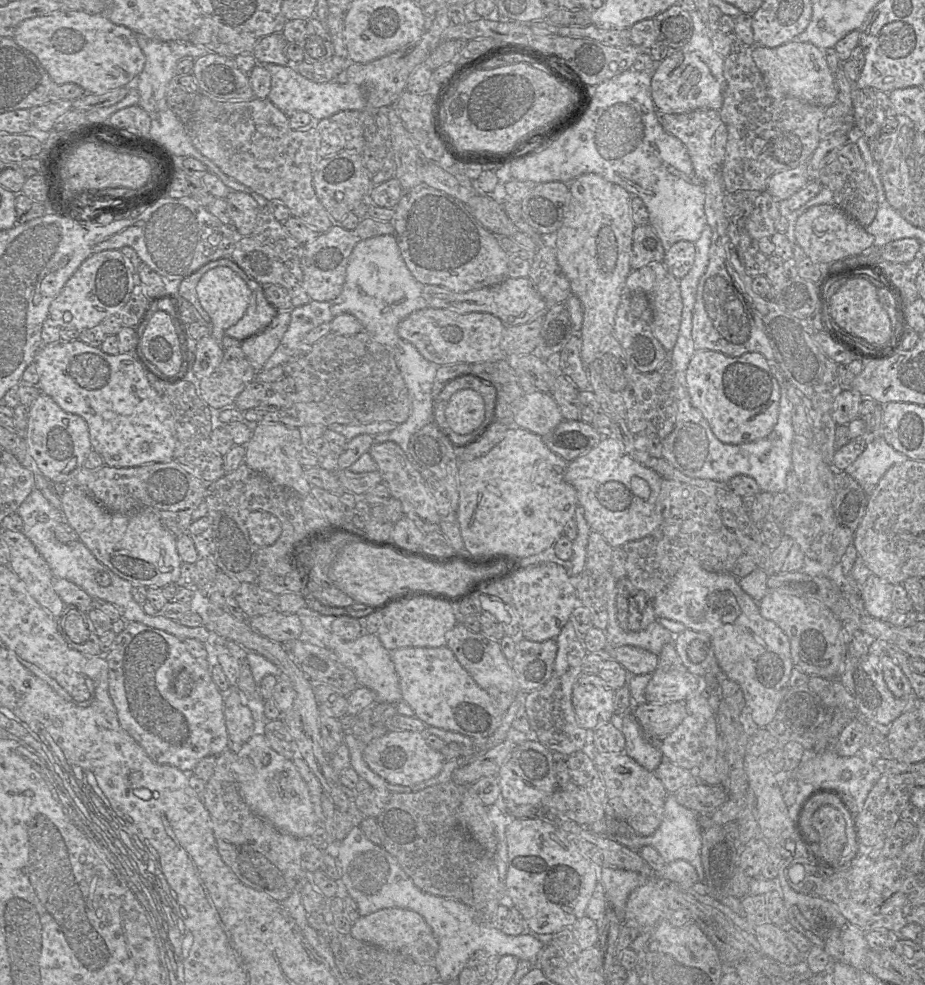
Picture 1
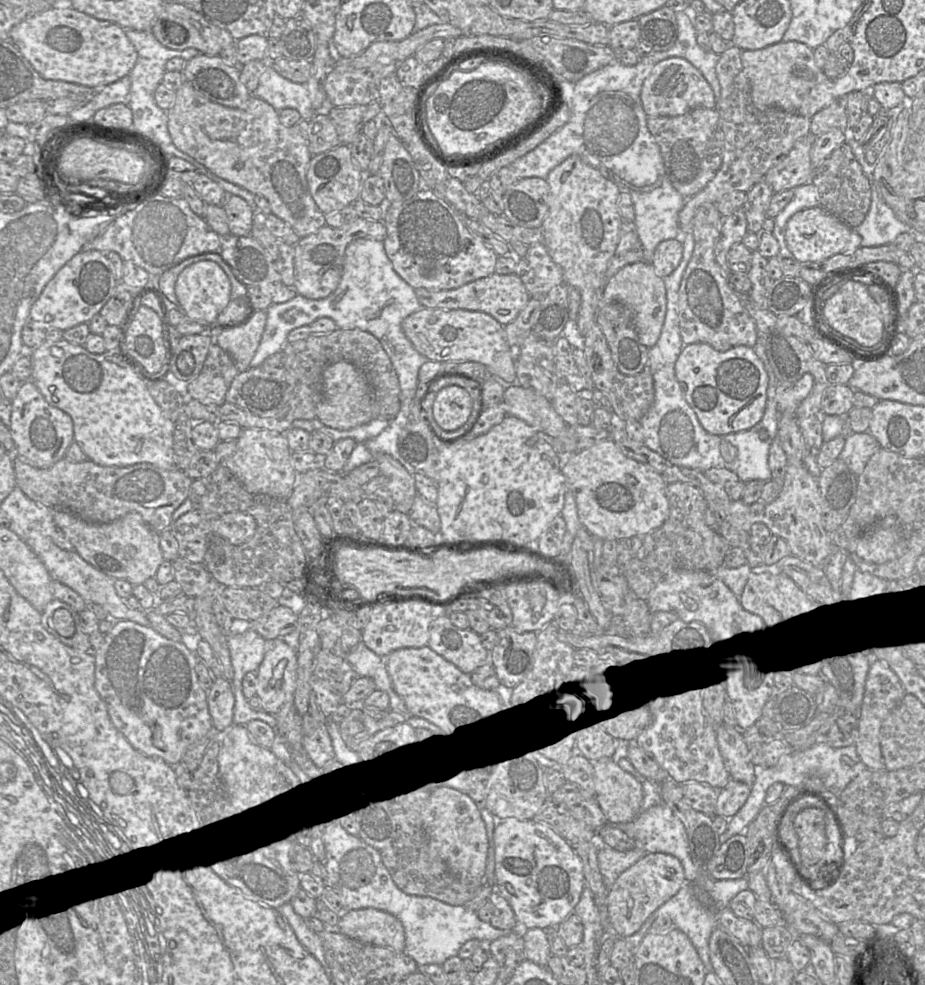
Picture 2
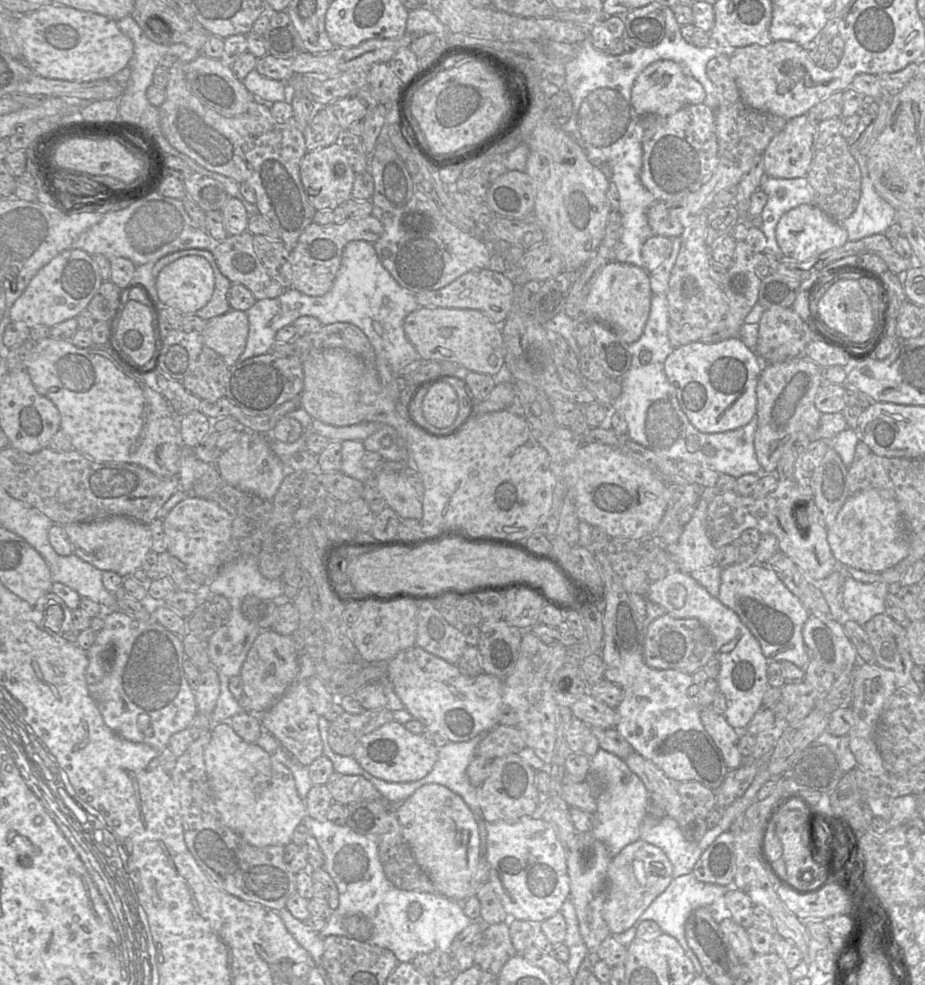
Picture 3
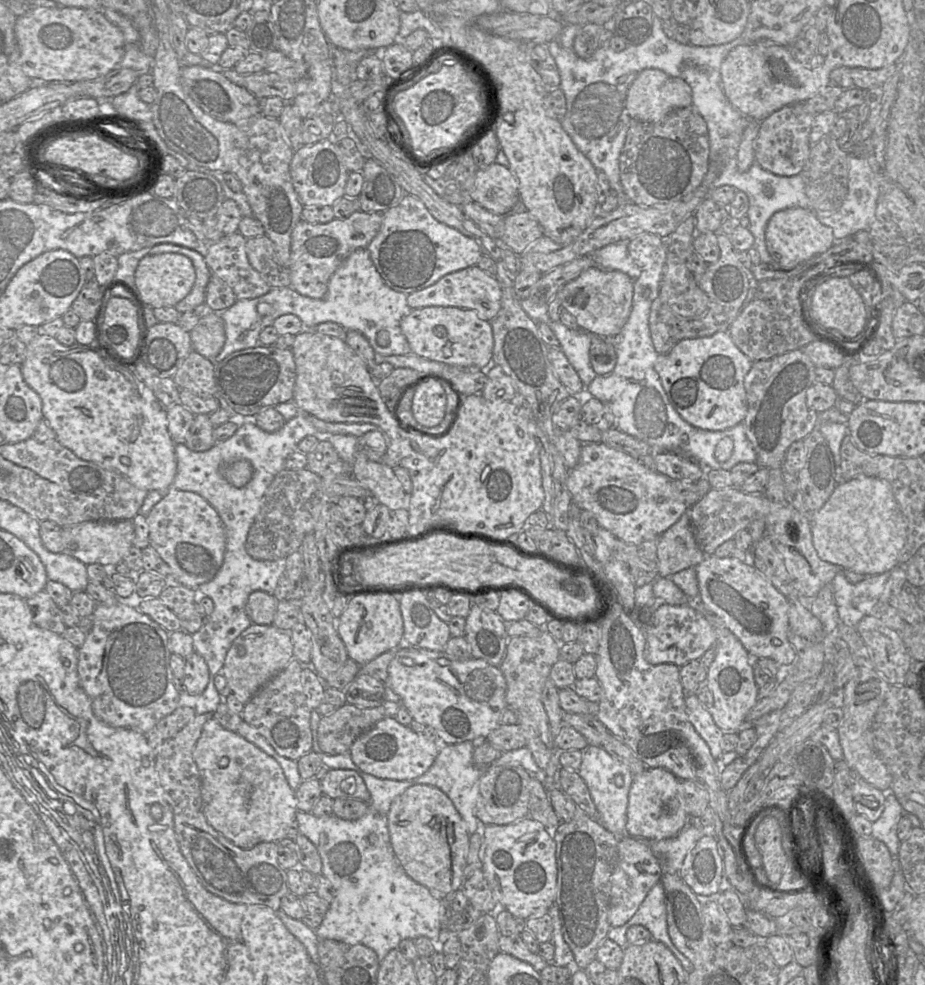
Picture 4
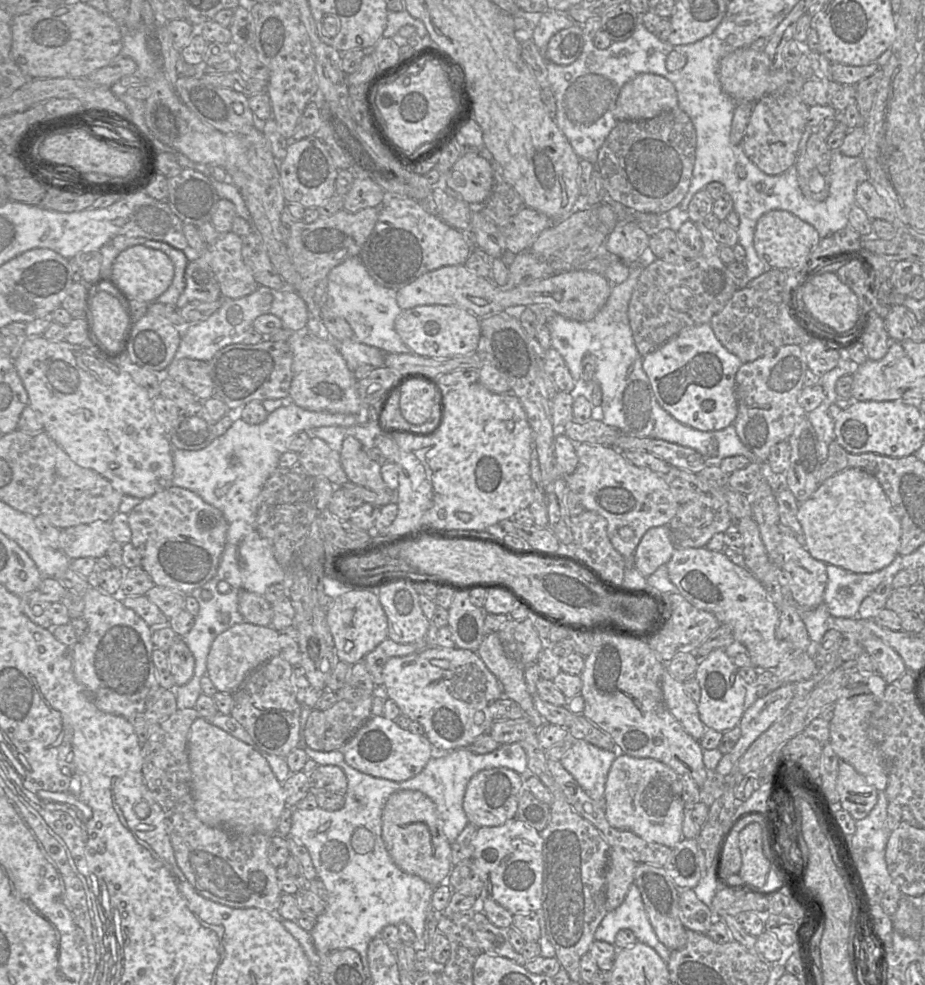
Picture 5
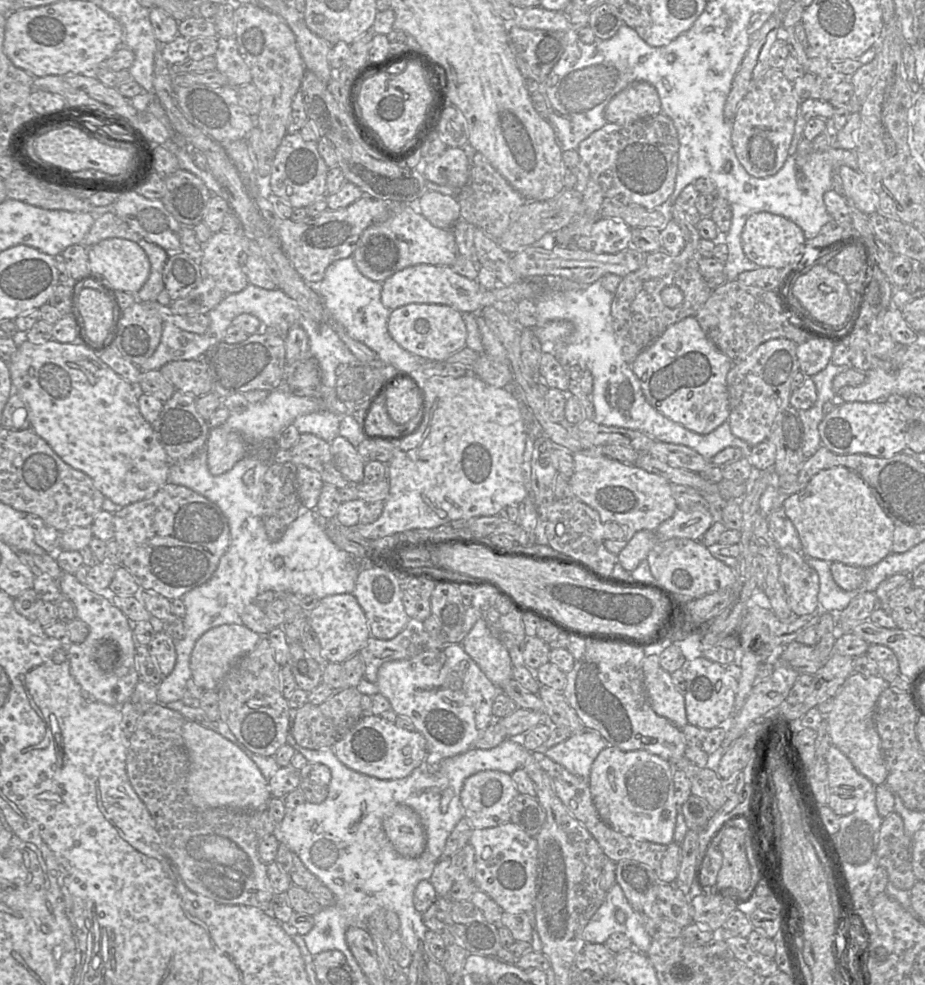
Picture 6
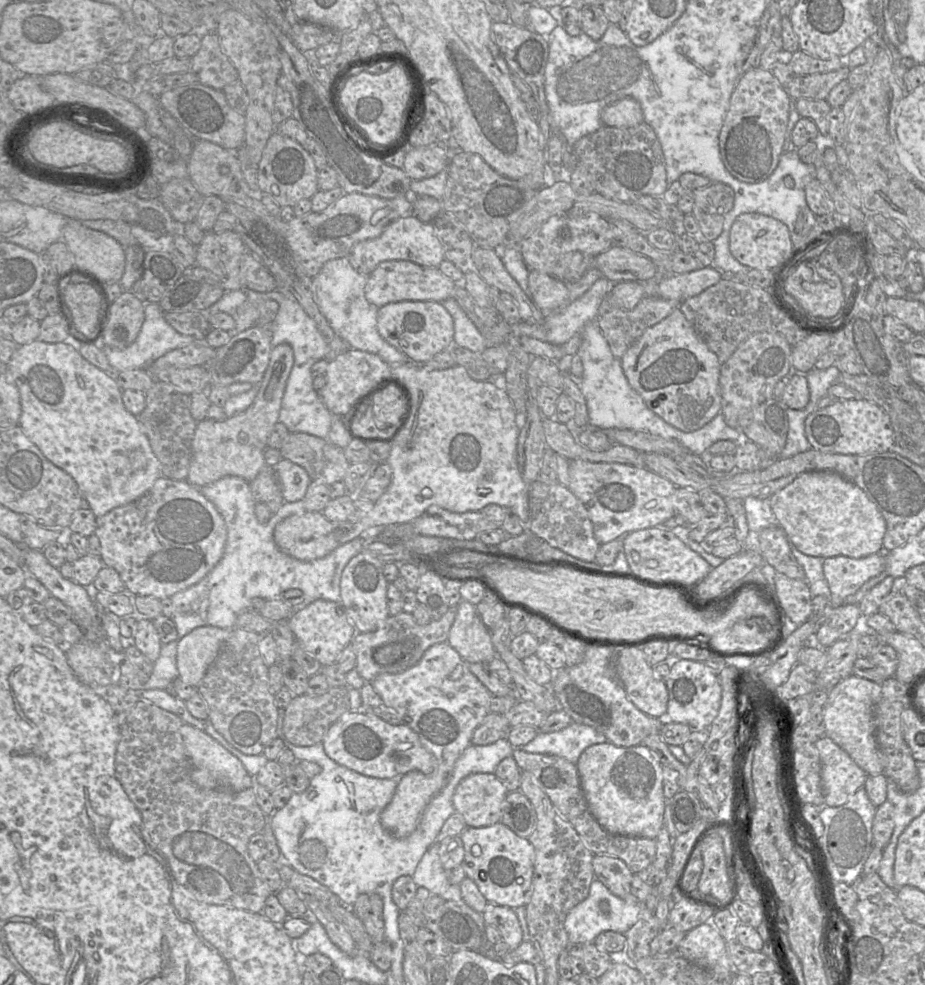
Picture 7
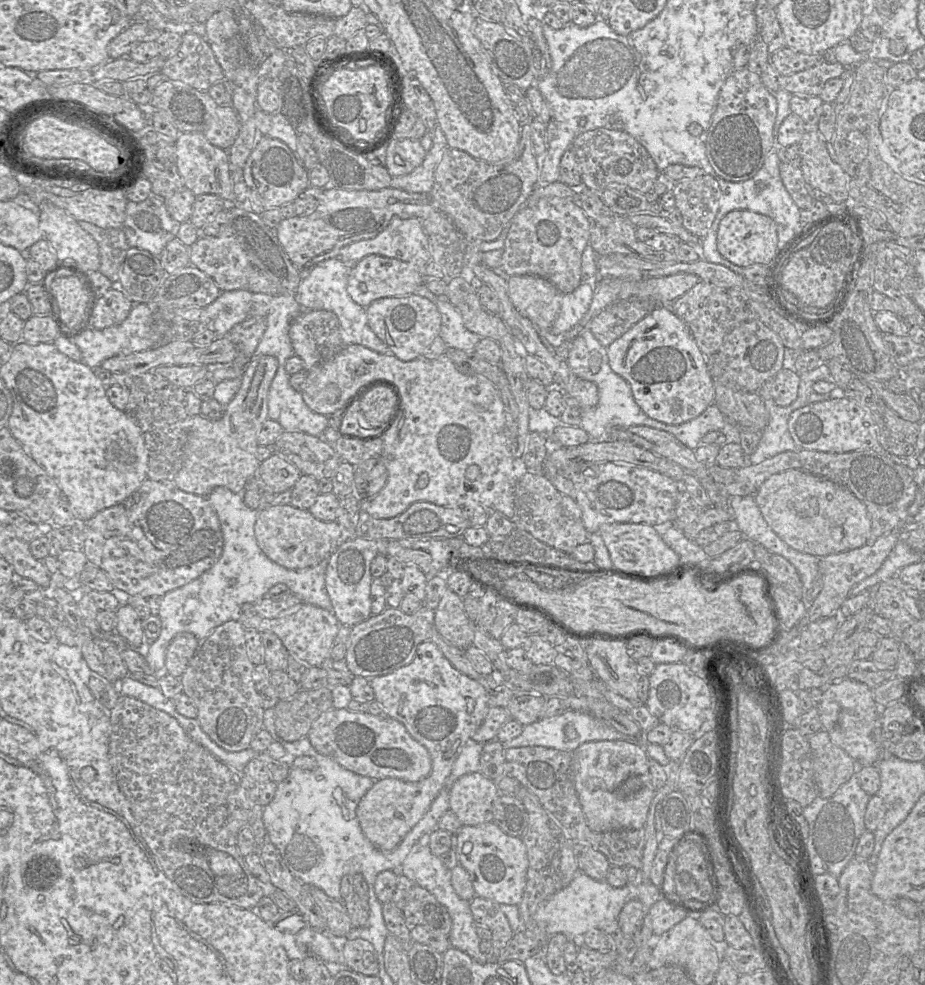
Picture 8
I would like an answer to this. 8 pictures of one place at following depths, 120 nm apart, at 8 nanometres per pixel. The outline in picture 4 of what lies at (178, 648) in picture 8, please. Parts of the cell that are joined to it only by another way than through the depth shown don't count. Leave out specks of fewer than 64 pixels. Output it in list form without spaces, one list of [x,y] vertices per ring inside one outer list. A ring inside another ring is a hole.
[[[253,623],[233,641],[223,667],[217,674],[222,674],[227,679],[232,694],[242,703],[246,703],[293,658],[293,644],[289,632],[279,630],[273,625]]]

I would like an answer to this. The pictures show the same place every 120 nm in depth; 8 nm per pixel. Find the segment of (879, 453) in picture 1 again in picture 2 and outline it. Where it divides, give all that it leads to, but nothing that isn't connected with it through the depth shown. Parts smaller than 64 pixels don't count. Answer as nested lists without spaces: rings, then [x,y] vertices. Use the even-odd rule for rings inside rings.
[[[852,432],[845,438],[839,458],[858,476],[863,472],[870,457],[879,449],[879,443],[869,432]]]

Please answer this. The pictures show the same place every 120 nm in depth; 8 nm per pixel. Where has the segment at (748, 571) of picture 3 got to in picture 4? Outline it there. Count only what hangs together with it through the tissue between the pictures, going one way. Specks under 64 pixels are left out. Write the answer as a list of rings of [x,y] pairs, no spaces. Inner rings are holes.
[[[705,555],[695,571],[700,602],[723,621],[750,655],[770,658],[781,665],[789,665],[796,660],[796,651],[788,640],[788,598],[757,568],[733,557]]]

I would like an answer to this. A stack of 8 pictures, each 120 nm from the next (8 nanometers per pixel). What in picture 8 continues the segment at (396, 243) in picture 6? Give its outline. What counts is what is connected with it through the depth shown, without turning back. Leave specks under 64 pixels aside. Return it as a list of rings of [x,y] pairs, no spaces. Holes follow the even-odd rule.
[[[401,218],[394,219],[382,232],[371,239],[354,242],[344,246],[338,256],[349,269],[354,267],[361,259],[369,255],[381,255],[404,261],[411,266],[423,270],[431,261],[428,237],[423,229],[423,219]]]

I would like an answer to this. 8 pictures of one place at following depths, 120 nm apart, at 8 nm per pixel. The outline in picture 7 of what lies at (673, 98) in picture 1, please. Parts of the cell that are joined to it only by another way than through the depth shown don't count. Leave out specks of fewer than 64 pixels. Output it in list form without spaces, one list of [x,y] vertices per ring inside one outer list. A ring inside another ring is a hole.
[[[625,97],[606,106],[601,119],[605,126],[628,128],[643,122],[643,112],[636,99]]]

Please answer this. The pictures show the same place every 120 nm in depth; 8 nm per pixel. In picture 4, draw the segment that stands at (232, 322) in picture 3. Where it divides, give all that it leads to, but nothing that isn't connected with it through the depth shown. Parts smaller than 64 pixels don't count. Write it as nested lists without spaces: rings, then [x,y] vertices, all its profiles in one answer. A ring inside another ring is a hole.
[[[220,312],[204,315],[189,333],[192,350],[207,359],[214,359],[221,352],[226,340]]]

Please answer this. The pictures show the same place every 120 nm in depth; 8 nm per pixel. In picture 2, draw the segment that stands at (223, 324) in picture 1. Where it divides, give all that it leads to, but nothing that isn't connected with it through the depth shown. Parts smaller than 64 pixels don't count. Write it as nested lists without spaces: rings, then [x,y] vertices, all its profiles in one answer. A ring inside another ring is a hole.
[[[198,261],[186,267],[177,277],[175,295],[178,306],[192,319],[213,325],[231,300],[231,283],[224,270],[213,261]]]

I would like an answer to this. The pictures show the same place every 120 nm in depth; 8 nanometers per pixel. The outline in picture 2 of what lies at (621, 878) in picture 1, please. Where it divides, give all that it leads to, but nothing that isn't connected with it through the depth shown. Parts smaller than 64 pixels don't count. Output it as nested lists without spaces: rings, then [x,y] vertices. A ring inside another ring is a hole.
[[[606,845],[598,850],[598,868],[604,883],[609,889],[618,876],[640,860],[646,853],[638,848],[618,851]]]

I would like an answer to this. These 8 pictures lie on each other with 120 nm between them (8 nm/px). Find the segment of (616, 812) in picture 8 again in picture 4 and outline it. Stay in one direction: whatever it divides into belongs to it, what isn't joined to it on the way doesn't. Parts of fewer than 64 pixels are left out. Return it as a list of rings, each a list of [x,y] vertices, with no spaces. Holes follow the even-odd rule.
[[[647,768],[635,775],[628,795],[627,835],[644,841],[657,841],[676,836],[687,825],[682,807],[678,779],[663,768]]]

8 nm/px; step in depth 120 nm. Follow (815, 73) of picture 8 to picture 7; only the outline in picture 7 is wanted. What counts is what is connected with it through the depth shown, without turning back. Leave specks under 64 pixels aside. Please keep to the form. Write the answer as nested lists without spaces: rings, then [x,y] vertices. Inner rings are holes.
[[[843,67],[827,73],[796,76],[787,86],[788,95],[797,100],[826,100],[830,91],[841,81],[847,81],[850,68]]]

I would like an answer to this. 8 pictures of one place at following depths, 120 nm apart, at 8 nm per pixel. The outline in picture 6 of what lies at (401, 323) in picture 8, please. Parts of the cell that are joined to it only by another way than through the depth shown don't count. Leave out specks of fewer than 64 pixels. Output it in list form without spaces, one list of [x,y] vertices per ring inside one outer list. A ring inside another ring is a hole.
[[[412,303],[398,307],[389,315],[388,332],[403,349],[427,360],[445,361],[466,346],[462,313],[448,305]]]

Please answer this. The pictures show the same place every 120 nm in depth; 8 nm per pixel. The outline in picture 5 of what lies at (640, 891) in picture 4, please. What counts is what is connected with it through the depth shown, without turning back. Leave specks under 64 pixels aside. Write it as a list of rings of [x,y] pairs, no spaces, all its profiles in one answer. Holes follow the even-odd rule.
[[[621,849],[611,850],[606,873],[608,912],[623,903],[633,884],[636,865],[637,863]]]

